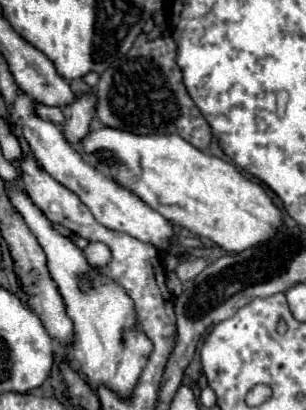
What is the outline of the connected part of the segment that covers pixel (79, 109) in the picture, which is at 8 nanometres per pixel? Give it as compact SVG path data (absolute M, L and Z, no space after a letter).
M88 94L78 98L74 104L62 108L64 114L62 134L70 144L82 142L82 138L86 138L86 134L92 130L92 122L96 118L94 106L96 106L96 98Z

